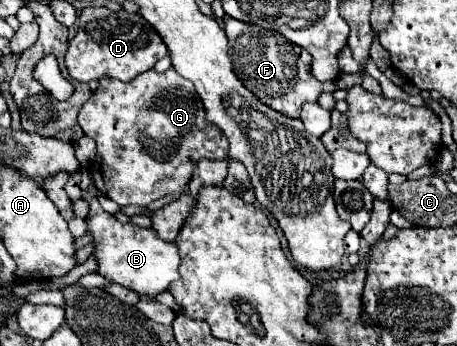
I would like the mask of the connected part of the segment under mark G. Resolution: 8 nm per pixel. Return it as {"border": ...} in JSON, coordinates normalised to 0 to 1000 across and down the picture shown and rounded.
{"border":[[[379,194],[361,211],[317,205],[291,234],[221,228],[199,286],[173,321],[173,361],[182,384],[212,413],[212,454],[195,488],[208,540],[260,592],[309,592],[344,581],[357,564],[400,552],[418,523],[418,494],[435,460],[492,460],[501,413],[470,367],[449,344],[444,298],[427,269],[422,240],[400,228]]]}

